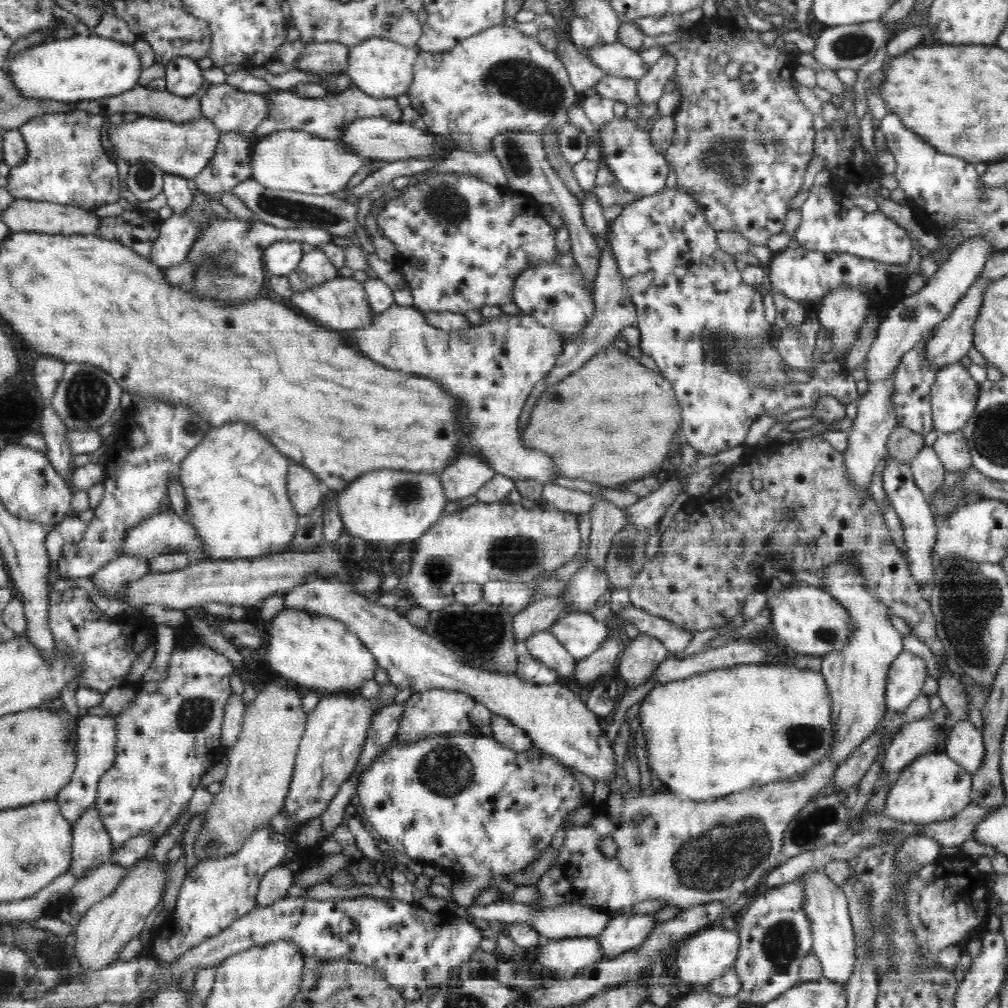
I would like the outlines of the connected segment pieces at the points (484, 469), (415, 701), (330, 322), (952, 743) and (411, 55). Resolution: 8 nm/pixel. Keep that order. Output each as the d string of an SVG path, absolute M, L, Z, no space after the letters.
M462 454L439 472L441 485L446 493L446 502L462 500L471 494L476 494L495 473L481 456Z
M435 688L415 692L404 702L404 716L401 717L397 730L397 743L415 743L419 740L431 739L436 734L454 734L454 732L470 732L478 726L484 726L494 720L495 714L488 707L470 695L458 691L446 691Z
M336 275L335 279L328 279L326 283L320 283L314 290L293 292L287 300L289 304L302 310L303 314L311 320L315 320L330 330L358 330L367 327L374 322L376 312L372 312L366 298L363 282L354 277Z
M968 719L951 724L942 751L974 775L985 756L982 731L977 730Z
M369 38L349 48L347 75L352 84L368 95L381 99L394 99L406 94L411 86L418 50L402 46L390 39Z

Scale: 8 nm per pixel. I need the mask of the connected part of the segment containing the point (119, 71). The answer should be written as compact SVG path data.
M90 32L89 35L76 34L62 40L46 40L46 42L29 48L26 52L17 53L7 62L6 70L12 75L12 83L18 87L20 95L34 99L52 99L72 106L130 91L131 88L138 85L142 62L133 46Z

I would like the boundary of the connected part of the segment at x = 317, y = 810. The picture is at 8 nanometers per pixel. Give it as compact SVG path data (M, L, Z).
M330 695L322 697L314 710L307 715L307 724L304 735L299 743L299 749L296 755L296 762L291 776L290 792L286 796L286 810L294 816L294 820L298 822L308 822L314 816L321 816L327 810L328 804L334 798L340 787L350 778L350 775L358 762L360 762L360 754L362 748L366 744L368 730L370 729L372 720L376 715L374 713L374 704L377 698L364 698L359 695Z

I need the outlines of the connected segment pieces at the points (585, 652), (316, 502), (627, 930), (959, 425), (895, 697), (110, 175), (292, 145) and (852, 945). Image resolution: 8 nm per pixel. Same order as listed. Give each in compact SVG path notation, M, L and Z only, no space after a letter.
M580 612L563 614L561 619L551 624L549 630L577 661L587 659L592 656L592 652L599 651L601 644L610 636L606 622Z
M290 462L287 474L287 493L298 515L307 515L320 507L324 490L322 482L308 468Z
M625 913L611 917L606 927L597 936L605 958L614 958L624 951L637 947L648 933L659 923L654 917L645 913Z
M955 362L941 367L936 374L931 392L931 411L934 428L939 434L951 434L962 430L967 420L974 414L977 395L980 393L979 384L972 378L968 367Z
M908 650L900 652L887 675L886 706L897 713L910 706L928 678L925 661Z
M72 109L72 112L56 112L56 114L42 114L32 118L32 122L22 124L18 131L26 143L26 160L18 166L10 168L8 185L5 187L15 199L49 203L58 203L84 210L112 204L121 198L121 182L117 172L117 165L104 150L100 135L101 127L106 118L98 114L89 114L84 109Z
M298 130L272 132L254 140L253 180L272 191L300 192L304 195L340 194L350 179L364 166L364 160L350 149Z
M822 870L804 872L797 880L802 880L802 883L806 884L805 915L811 923L812 951L821 962L823 978L833 983L840 983L843 986L851 978L857 962L857 944L854 927L851 923L850 909L848 908L848 897L841 887L832 882Z

